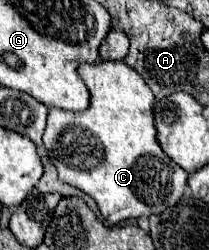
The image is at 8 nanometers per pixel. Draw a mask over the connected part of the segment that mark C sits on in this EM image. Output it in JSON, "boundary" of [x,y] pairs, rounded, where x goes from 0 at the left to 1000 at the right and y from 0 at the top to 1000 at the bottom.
{"boundary":[[[474,248],[388,256],[378,304],[435,368],[435,424],[397,448],[311,448],[292,432],[244,432],[225,472],[225,520],[206,536],[206,576],[263,656],[282,712],[397,768],[416,768],[464,816],[493,872],[522,896],[569,896],[617,872],[770,856],[799,824],[856,808],[895,752],[895,688],[847,664],[751,568],[732,408],[742,384],[703,328],[627,280],[598,248]]]}

